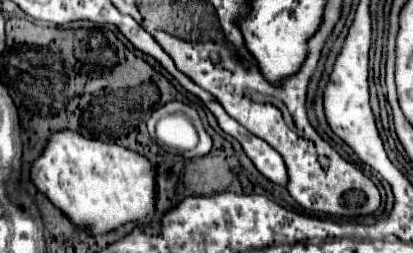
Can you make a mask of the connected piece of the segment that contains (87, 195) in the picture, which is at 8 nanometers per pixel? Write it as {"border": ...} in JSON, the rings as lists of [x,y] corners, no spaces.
{"border":[[[62,130],[52,134],[46,150],[32,166],[32,182],[38,186],[38,190],[44,192],[50,198],[50,202],[56,208],[60,208],[74,224],[88,226],[88,232],[92,234],[110,232],[126,222],[148,224],[156,202],[154,180],[156,180],[156,172],[144,156],[116,144],[104,144],[98,140],[84,138],[72,130]]]}

